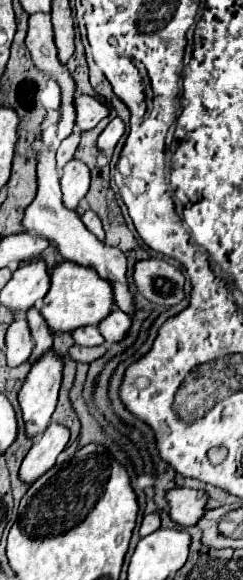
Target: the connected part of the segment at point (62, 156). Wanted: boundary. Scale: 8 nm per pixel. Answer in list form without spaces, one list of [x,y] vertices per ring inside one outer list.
[[[75,129],[67,139],[61,141],[61,145],[59,145],[59,149],[57,149],[57,169],[63,169],[65,163],[73,159],[79,141],[81,141],[81,131],[77,131],[77,129]]]

